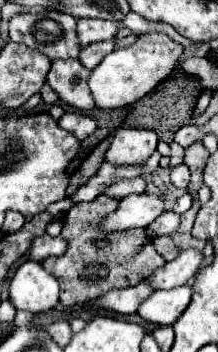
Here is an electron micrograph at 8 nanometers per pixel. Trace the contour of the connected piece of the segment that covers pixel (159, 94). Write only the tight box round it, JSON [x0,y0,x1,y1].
[124,70,202,144]

